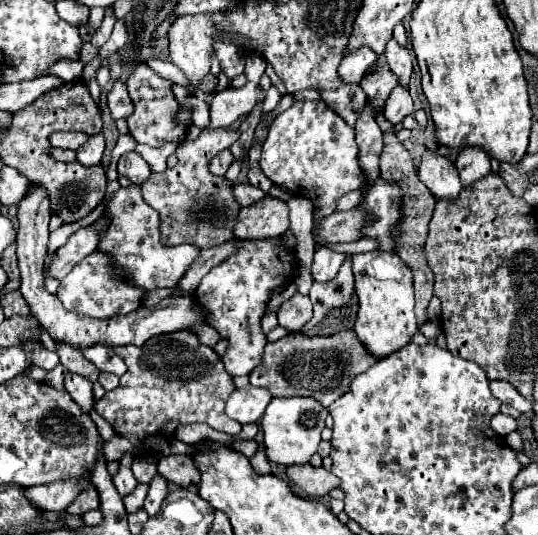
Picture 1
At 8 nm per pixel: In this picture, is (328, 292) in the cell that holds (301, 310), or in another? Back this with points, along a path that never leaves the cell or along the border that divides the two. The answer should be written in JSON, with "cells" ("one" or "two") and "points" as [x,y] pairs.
{"cells":"two","points":[[299,332],[312,319],[312,301],[309,299],[308,296]]}

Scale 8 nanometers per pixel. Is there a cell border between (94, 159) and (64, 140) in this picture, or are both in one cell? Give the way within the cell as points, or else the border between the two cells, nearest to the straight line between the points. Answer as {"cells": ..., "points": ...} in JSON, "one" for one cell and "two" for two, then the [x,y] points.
{"cells":"two","points":[[76,150],[80,149],[81,145],[85,145],[85,143],[89,141],[89,139],[92,137],[92,134]]}

